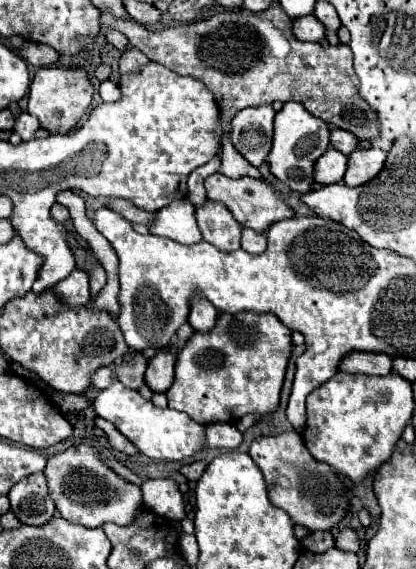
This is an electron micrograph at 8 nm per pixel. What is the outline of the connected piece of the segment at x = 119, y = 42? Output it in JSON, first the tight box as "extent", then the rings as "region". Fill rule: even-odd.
{"extent":[106,30,128,52],"region":[[[110,30],[106,38],[108,38],[108,42],[110,42],[114,48],[118,48],[120,52],[126,52],[126,48],[128,48],[128,38],[126,38],[122,32]]]}

